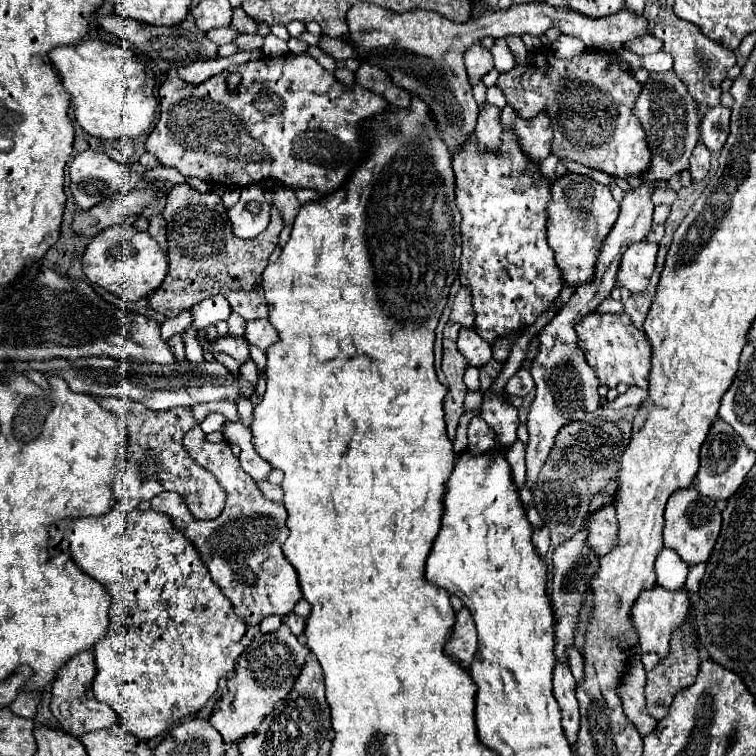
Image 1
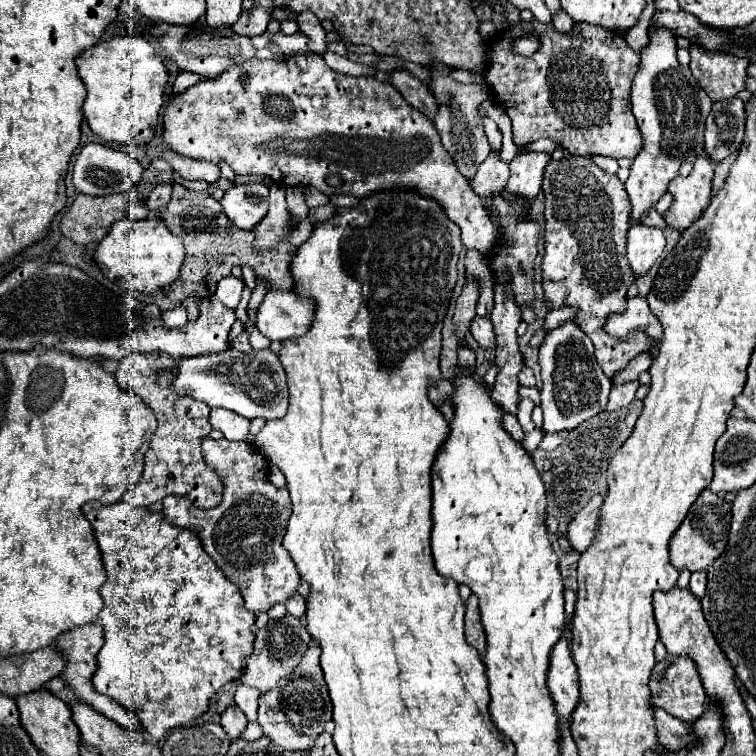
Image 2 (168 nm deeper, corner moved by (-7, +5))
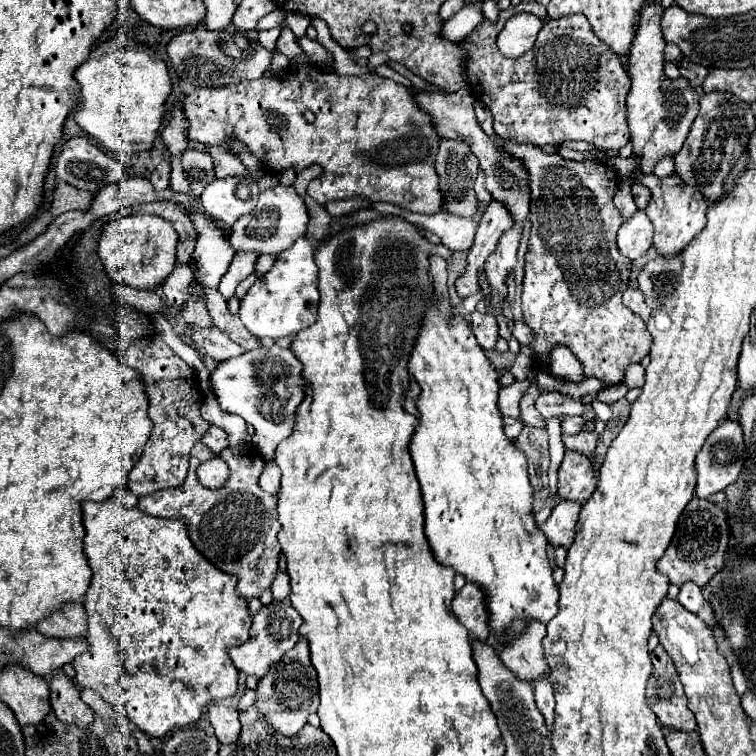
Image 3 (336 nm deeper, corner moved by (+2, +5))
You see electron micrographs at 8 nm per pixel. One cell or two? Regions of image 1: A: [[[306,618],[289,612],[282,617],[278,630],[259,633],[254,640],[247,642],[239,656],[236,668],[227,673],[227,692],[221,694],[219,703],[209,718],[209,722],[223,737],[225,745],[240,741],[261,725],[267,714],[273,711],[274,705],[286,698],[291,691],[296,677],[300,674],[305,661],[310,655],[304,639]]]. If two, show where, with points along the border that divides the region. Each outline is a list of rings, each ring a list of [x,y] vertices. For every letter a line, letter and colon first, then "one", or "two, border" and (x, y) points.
A: two, border (282, 623), (301, 642), (304, 642)

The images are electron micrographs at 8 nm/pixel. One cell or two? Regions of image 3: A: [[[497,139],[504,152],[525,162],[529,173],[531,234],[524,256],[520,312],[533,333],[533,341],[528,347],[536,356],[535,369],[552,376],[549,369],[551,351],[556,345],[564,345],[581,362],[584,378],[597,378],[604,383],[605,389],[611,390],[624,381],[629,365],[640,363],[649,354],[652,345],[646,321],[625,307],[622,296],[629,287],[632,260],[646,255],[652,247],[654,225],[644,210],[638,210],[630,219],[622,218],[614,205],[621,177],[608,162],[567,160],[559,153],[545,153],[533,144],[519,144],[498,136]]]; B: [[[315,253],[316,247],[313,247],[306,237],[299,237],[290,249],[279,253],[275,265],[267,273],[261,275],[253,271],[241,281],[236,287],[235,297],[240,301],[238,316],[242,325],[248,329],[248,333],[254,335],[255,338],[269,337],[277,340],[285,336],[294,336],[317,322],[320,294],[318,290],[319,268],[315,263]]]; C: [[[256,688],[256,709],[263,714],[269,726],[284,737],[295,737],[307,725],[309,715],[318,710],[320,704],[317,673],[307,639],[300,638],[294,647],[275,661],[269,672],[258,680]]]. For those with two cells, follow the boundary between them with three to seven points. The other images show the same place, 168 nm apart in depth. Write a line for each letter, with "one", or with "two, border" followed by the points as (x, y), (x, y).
A: two, border (624, 220), (616, 231), (615, 241), (618, 250), (632, 259)
B: two, border (261, 275), (249, 288), (240, 300)
C: one

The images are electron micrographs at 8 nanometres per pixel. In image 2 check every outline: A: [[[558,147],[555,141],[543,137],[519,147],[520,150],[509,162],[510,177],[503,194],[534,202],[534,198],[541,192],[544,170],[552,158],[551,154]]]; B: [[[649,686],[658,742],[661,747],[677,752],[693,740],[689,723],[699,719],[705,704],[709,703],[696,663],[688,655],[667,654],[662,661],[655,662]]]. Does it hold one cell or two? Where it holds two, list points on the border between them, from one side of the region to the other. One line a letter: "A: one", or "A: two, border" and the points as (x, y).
A: two, border (522, 148), (539, 152), (546, 151), (550, 154)
B: two, border (653, 706), (663, 708), (669, 714), (688, 723)

